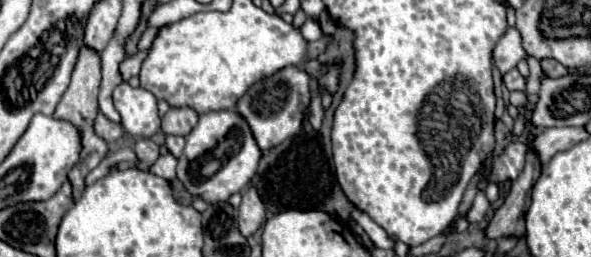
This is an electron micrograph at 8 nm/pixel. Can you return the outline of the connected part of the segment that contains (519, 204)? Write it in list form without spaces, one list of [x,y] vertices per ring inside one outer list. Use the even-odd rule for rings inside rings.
[[[527,153],[527,163],[523,173],[513,181],[513,187],[509,195],[505,197],[505,203],[495,211],[491,223],[485,229],[485,235],[489,239],[501,239],[501,237],[523,237],[525,235],[525,209],[531,203],[531,189],[541,173],[539,159],[531,153]]]

